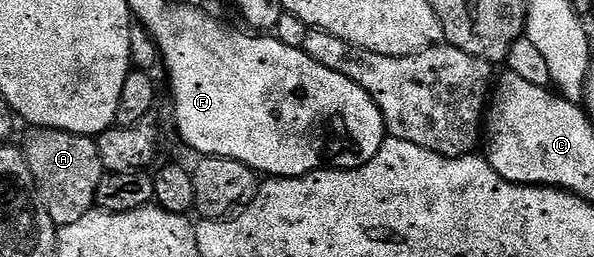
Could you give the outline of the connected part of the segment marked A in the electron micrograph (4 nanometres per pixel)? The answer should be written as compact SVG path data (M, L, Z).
M33 128L22 150L44 207L57 228L80 221L95 208L98 185L106 177L99 144L91 137L52 130Z

